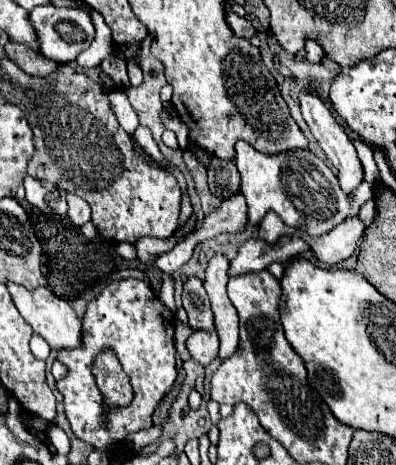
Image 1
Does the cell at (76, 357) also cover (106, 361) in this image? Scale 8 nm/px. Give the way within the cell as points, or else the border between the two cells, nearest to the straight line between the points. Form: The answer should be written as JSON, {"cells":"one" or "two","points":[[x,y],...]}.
{"cells":"two","points":[[133,391],[129,375],[123,370],[114,350],[103,350],[95,356],[92,363]]}

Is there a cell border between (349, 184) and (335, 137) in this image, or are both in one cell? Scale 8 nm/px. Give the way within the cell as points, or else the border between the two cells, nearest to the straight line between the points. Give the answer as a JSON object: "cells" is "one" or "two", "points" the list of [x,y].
{"cells":"one","points":[[344,161]]}

